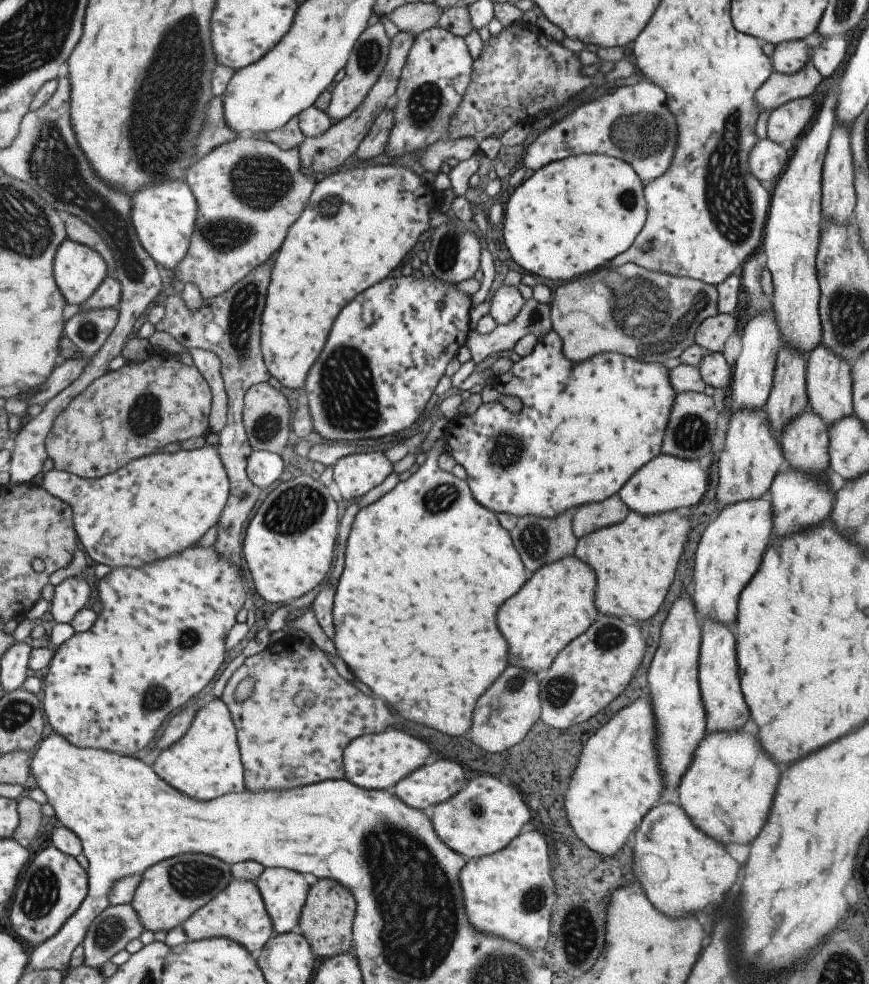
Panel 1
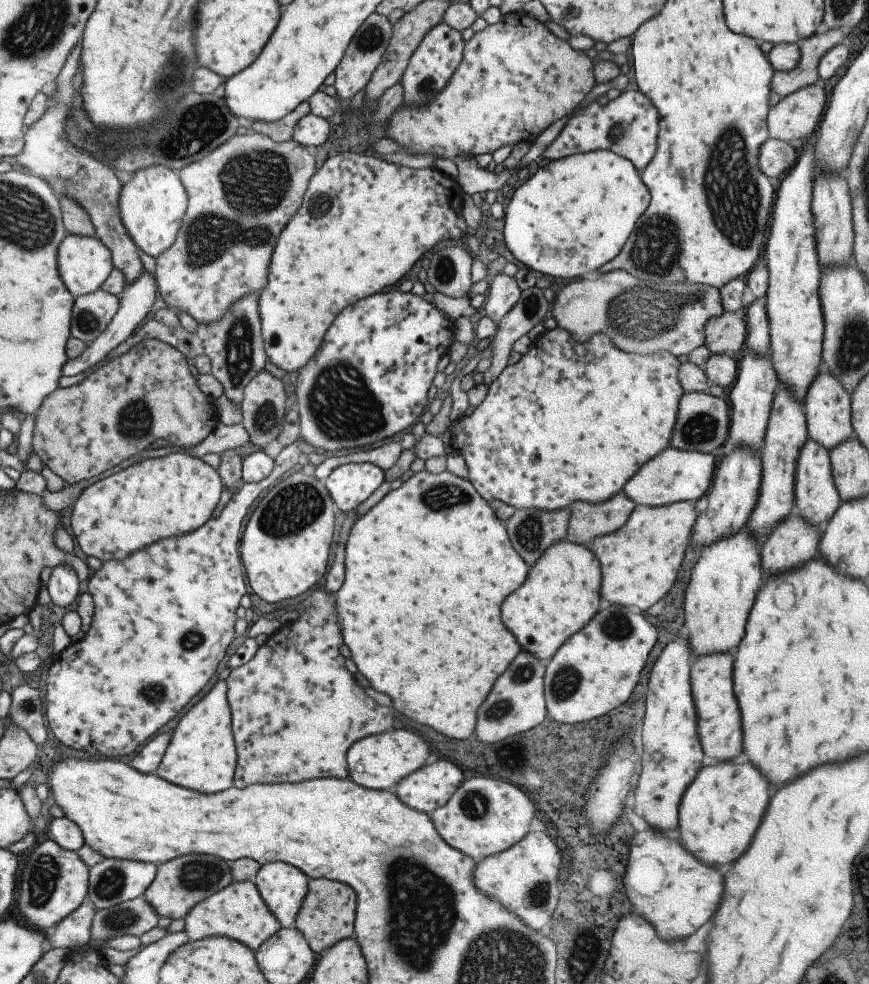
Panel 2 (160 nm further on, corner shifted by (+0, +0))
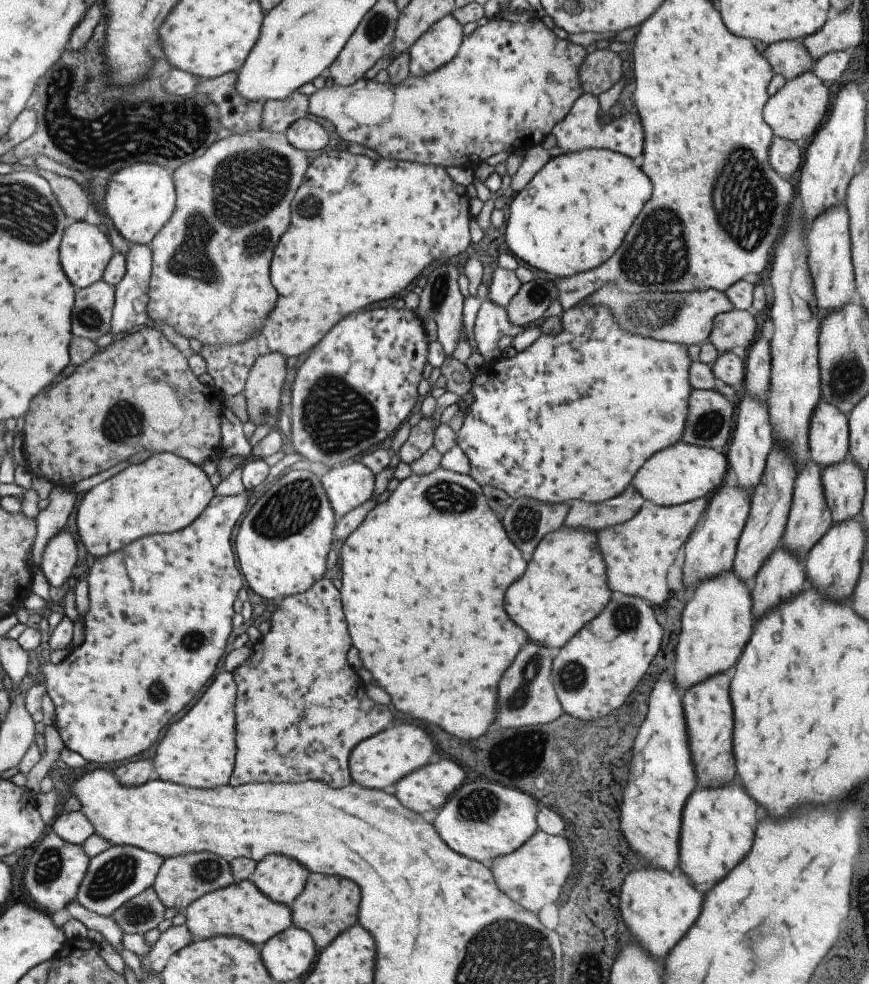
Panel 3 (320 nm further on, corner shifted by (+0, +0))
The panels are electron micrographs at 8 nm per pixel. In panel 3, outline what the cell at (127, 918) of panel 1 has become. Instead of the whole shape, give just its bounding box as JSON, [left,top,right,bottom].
[111,887,165,935]

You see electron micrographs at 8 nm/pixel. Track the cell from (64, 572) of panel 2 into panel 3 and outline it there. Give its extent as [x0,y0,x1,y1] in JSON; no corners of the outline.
[38,529,77,586]

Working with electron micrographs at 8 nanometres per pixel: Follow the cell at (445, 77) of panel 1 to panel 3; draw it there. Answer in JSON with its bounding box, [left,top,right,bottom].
[407,14,462,76]

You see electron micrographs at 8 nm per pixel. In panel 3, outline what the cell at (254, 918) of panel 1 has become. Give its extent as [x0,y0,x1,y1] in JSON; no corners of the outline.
[183,879,292,947]

